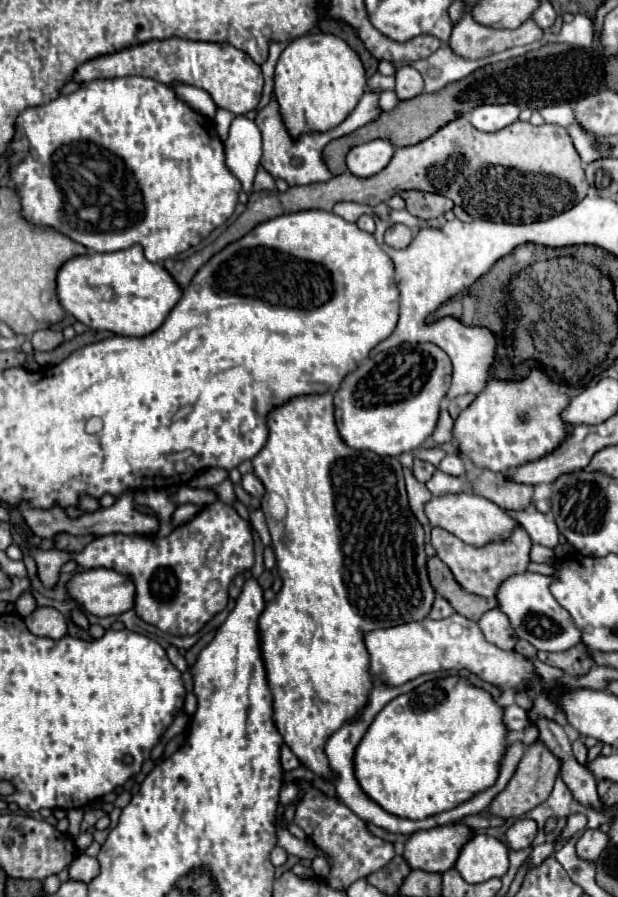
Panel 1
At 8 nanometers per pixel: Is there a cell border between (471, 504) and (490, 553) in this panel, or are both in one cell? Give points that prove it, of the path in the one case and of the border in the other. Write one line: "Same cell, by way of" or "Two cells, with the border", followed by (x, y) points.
Two cells, with the border (433, 529), (447, 530), (448, 533), (454, 534), (463, 542), (479, 547), (489, 542), (508, 538), (508, 535), (511, 534), (513, 528), (518, 523)

